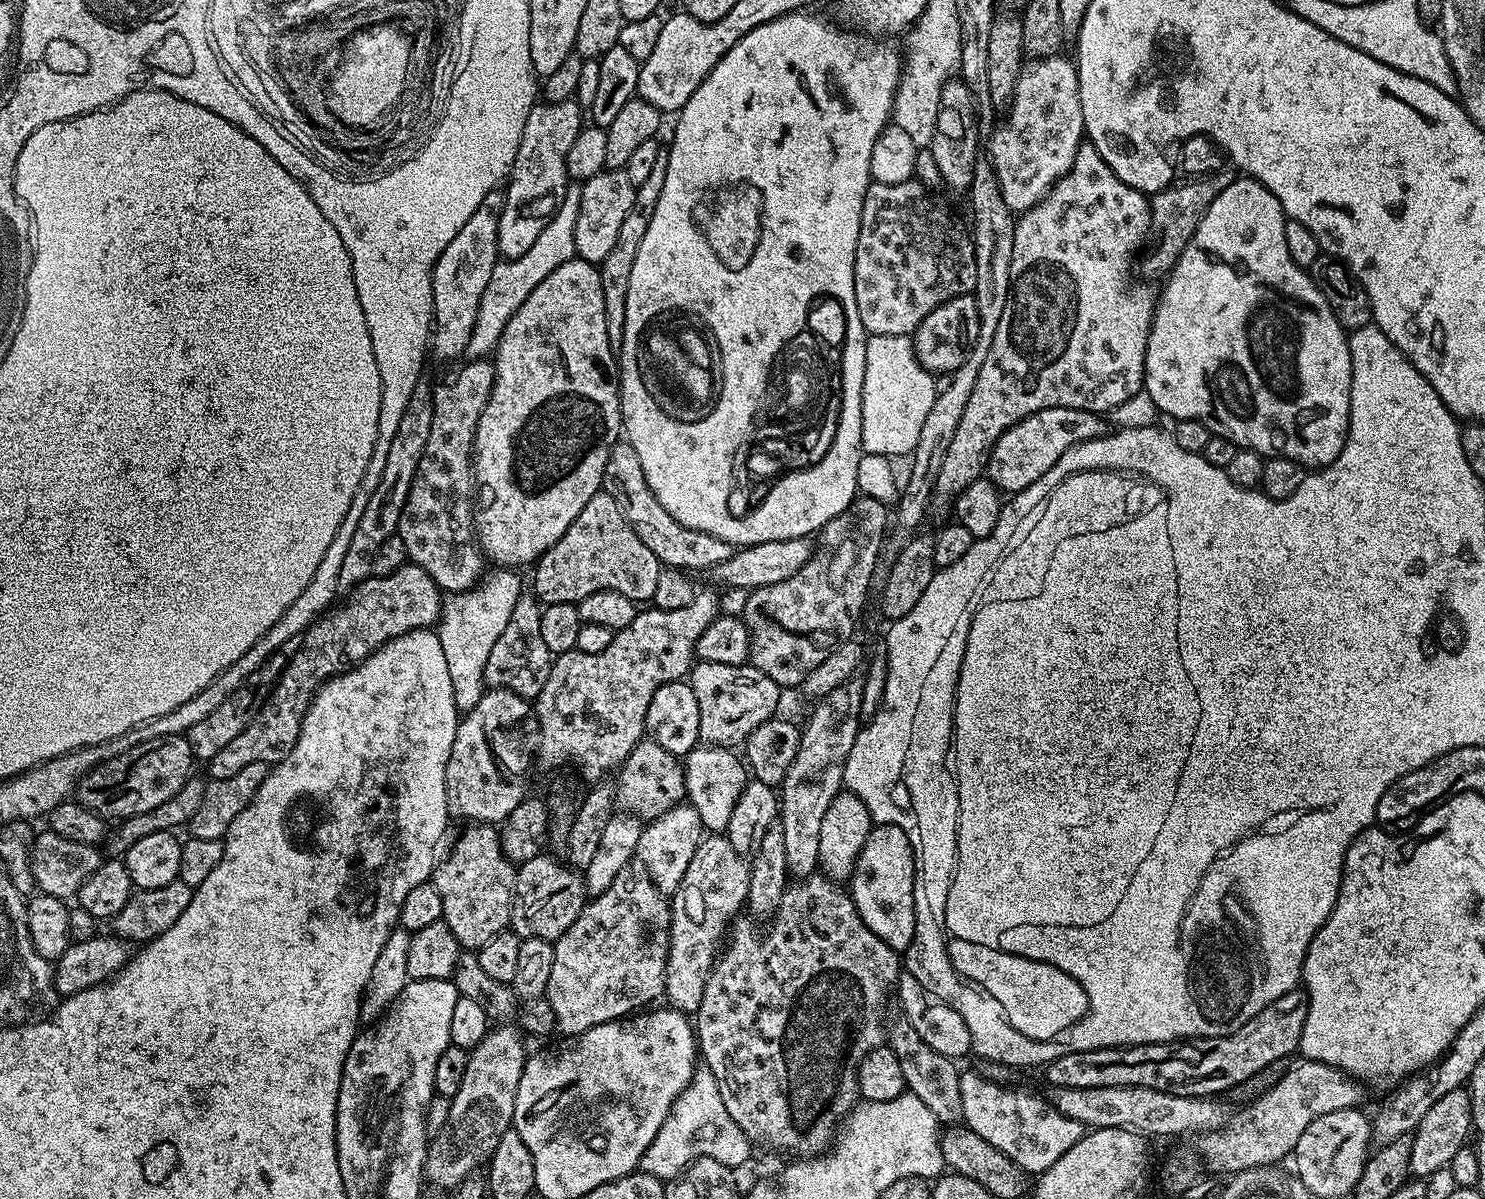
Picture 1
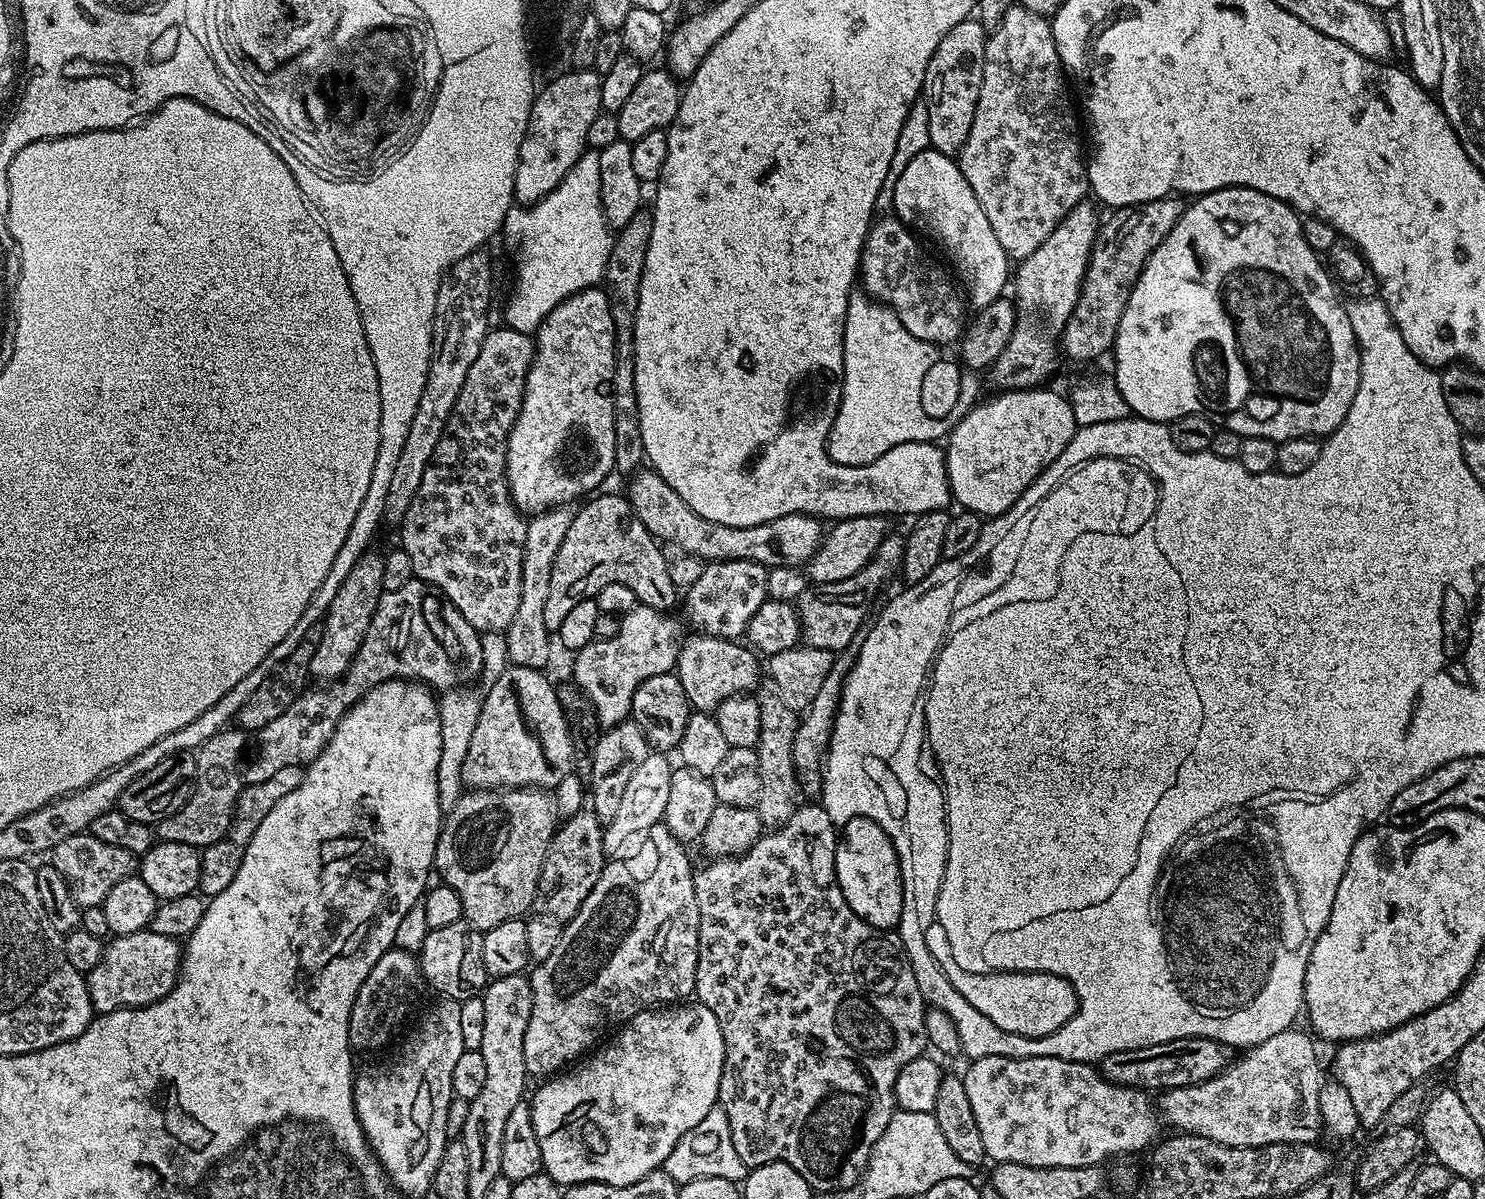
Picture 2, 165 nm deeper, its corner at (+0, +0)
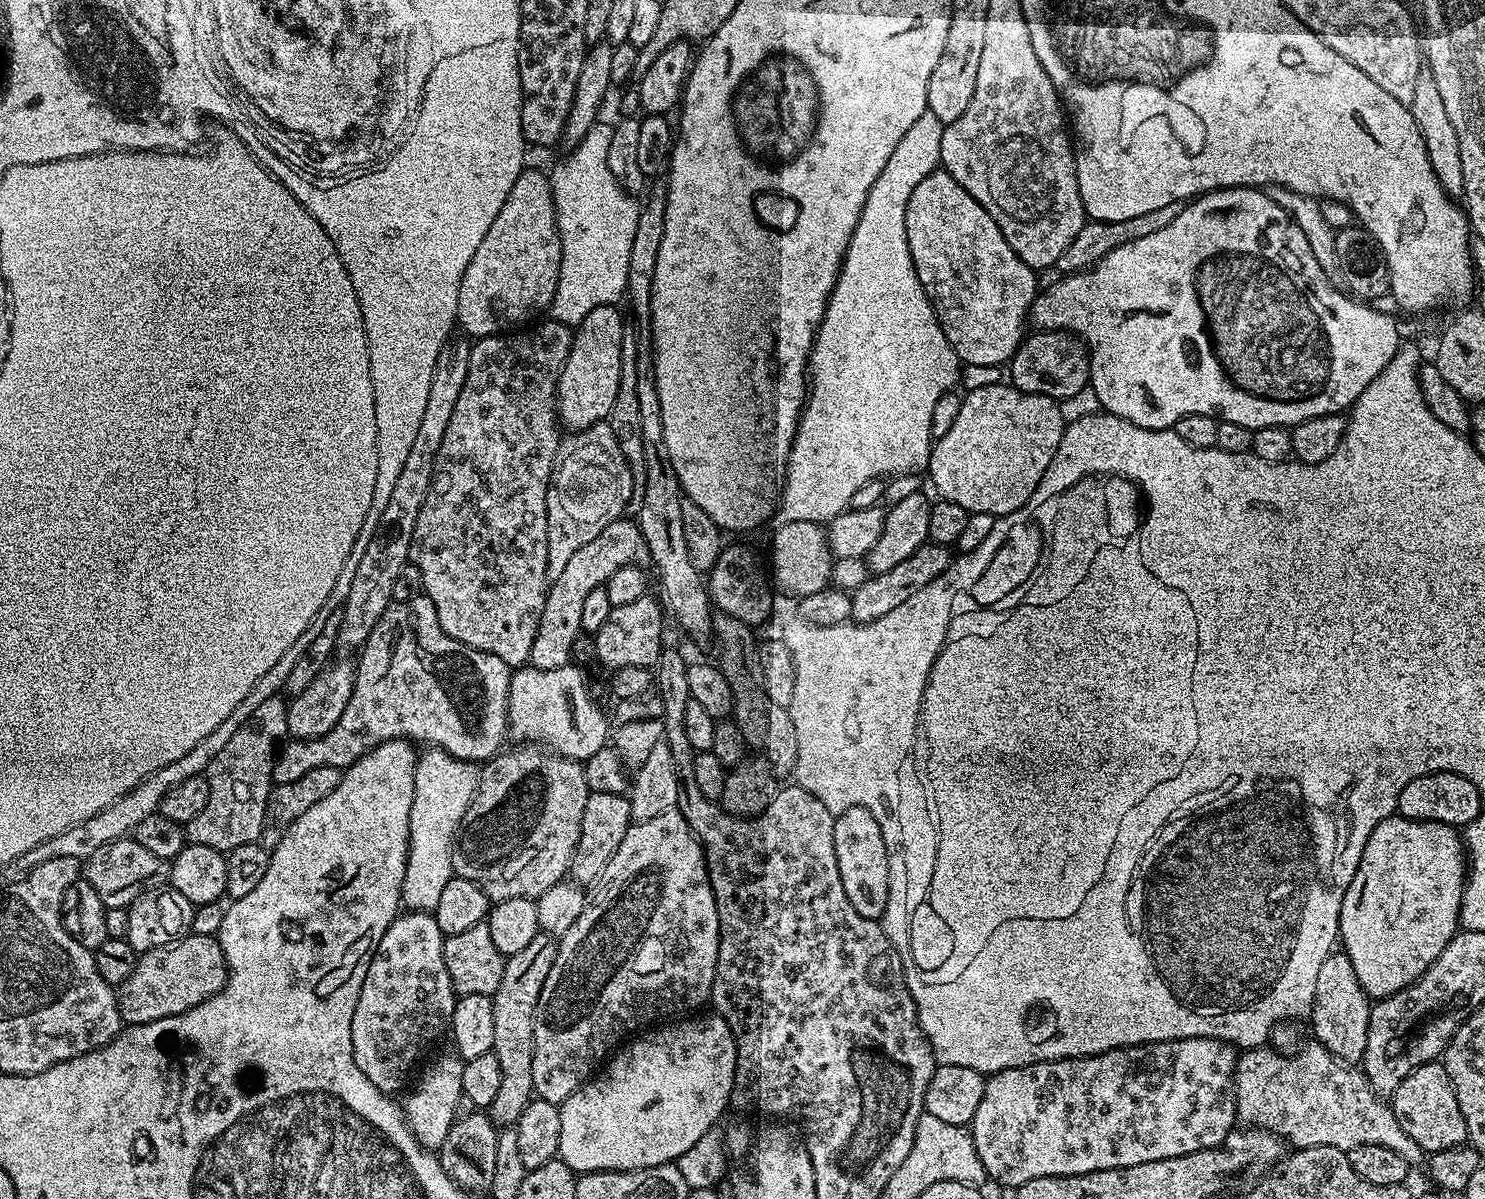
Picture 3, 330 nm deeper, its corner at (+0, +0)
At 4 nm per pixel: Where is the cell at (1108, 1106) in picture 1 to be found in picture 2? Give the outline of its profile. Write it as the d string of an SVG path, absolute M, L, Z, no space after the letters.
M1296 1031L1266 1038L1266 1042L1247 1049L1241 1060L1239 1057L1206 1082L1167 1089L1158 1100L1163 1119L1181 1133L1210 1138L1222 1142L1222 1146L1257 1148L1267 1144L1313 1143L1322 1132L1318 1106L1320 1060L1312 1045L1313 1037L1307 1031Z

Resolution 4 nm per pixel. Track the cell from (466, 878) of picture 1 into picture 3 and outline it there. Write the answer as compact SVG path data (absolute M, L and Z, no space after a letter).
M524 742L519 746L512 746L492 757L480 769L480 785L462 818L460 828L456 831L456 839L452 842L452 871L455 875L474 882L488 896L489 901L495 902L506 898L526 898L535 900L537 896L546 894L550 886L561 883L569 875L568 867L578 842L578 834L582 828L582 810L586 810L586 802L590 795L586 774L581 761L571 760L565 756L557 756L555 752L544 746L537 746L532 742Z

